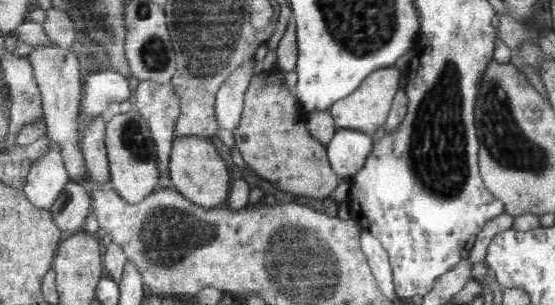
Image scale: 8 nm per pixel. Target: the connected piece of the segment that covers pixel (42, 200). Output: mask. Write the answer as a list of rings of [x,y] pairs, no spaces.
[[[50,139],[49,152],[32,163],[24,191],[36,207],[49,210],[71,180],[59,143]]]

